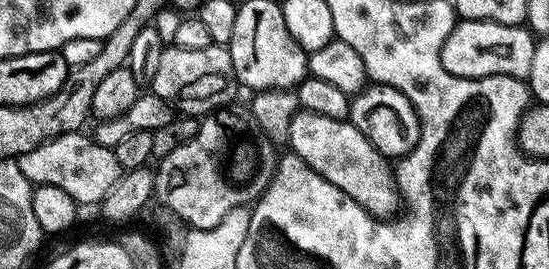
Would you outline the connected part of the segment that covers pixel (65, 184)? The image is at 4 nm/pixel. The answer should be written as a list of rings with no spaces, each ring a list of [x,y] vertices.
[[[83,132],[64,133],[53,137],[43,145],[34,147],[34,151],[21,153],[18,164],[22,175],[26,175],[33,186],[53,185],[62,187],[66,195],[70,195],[81,206],[92,205],[103,201],[104,196],[114,187],[114,183],[122,175],[116,150],[99,145],[91,136],[83,137]]]

